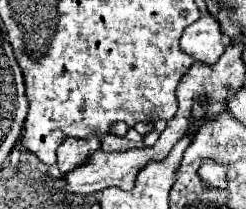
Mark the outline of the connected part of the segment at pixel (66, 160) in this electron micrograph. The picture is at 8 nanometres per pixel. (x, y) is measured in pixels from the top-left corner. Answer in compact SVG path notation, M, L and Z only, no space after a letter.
M70 137L70 141L64 141L56 153L58 155L56 165L58 165L60 173L66 175L70 169L74 169L82 161L86 161L86 157L90 157L90 153L94 153L98 147L100 147L98 137L88 137L88 139L72 139Z

